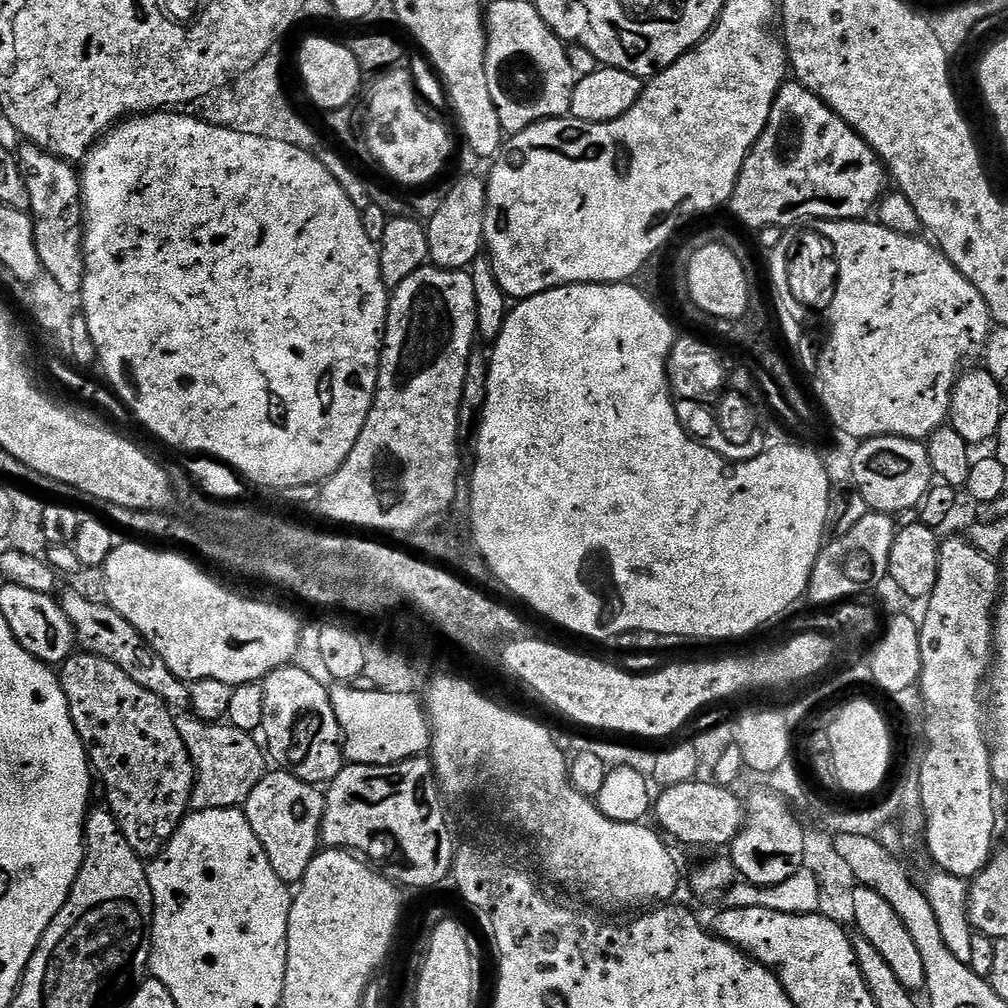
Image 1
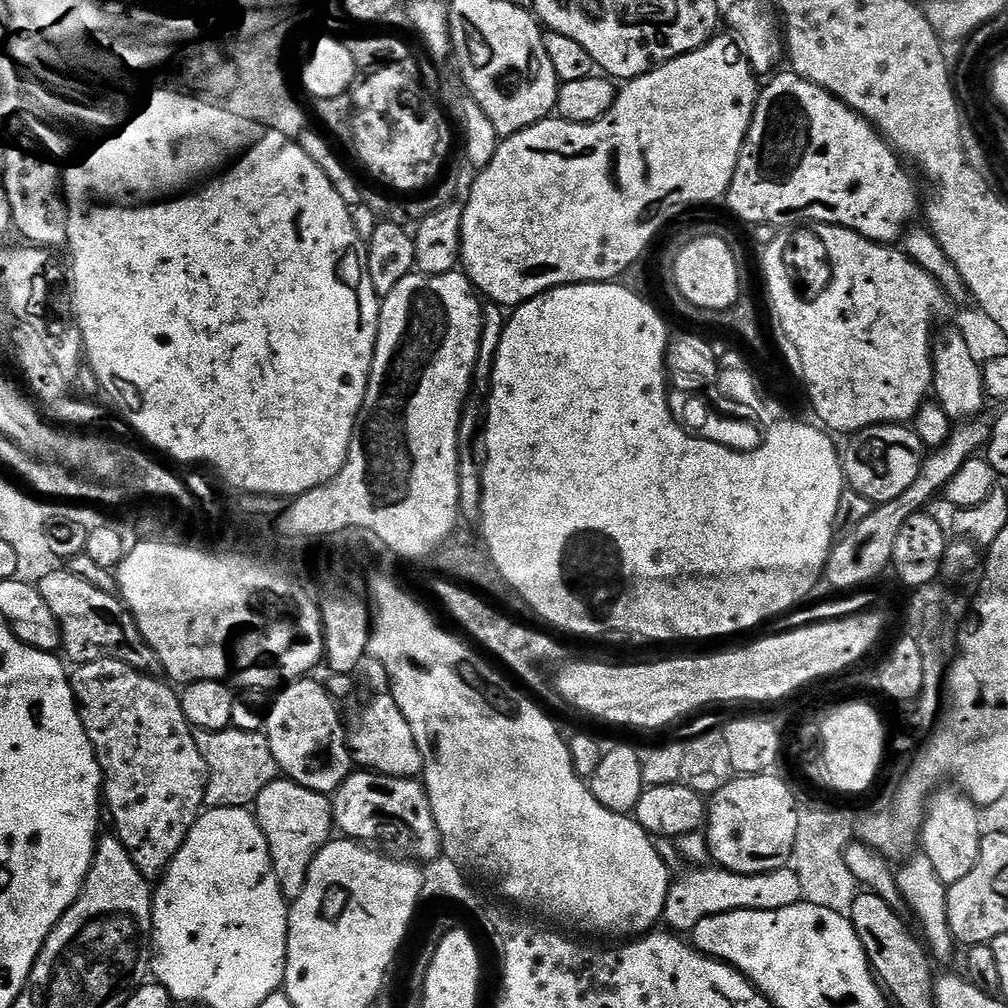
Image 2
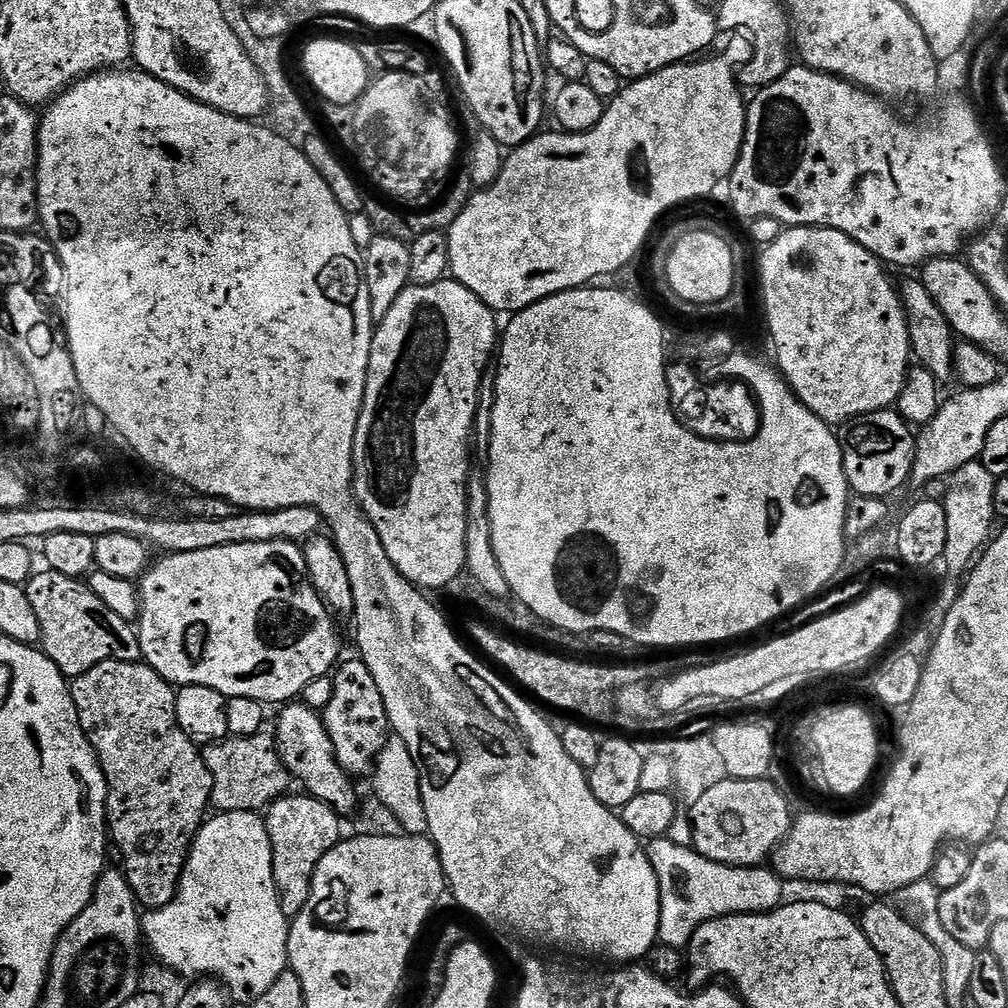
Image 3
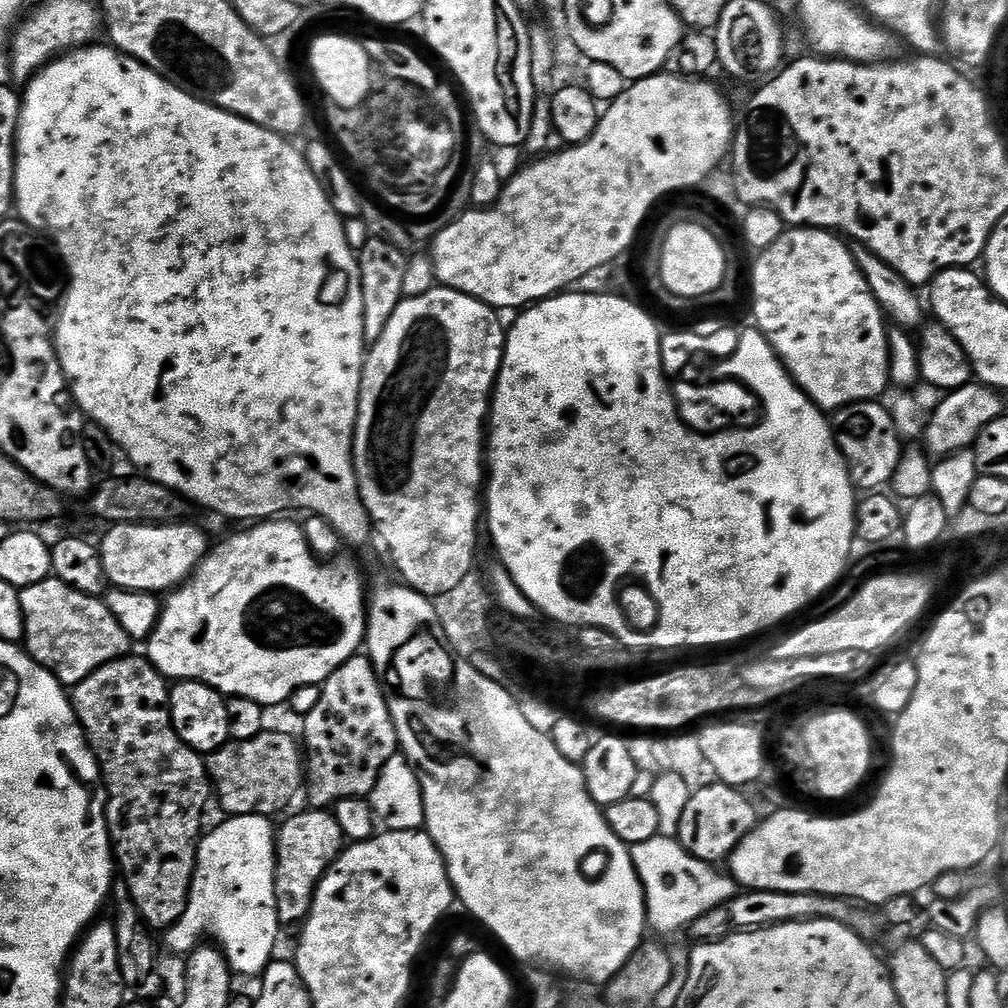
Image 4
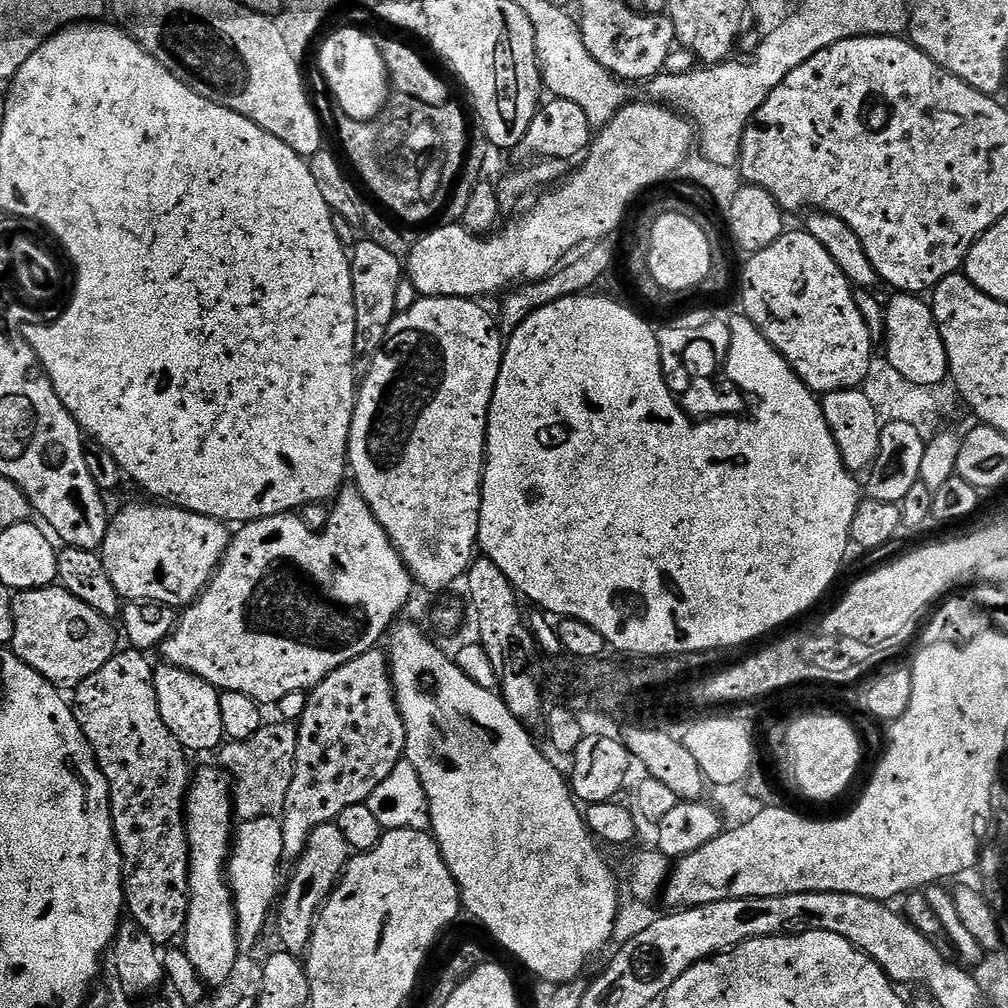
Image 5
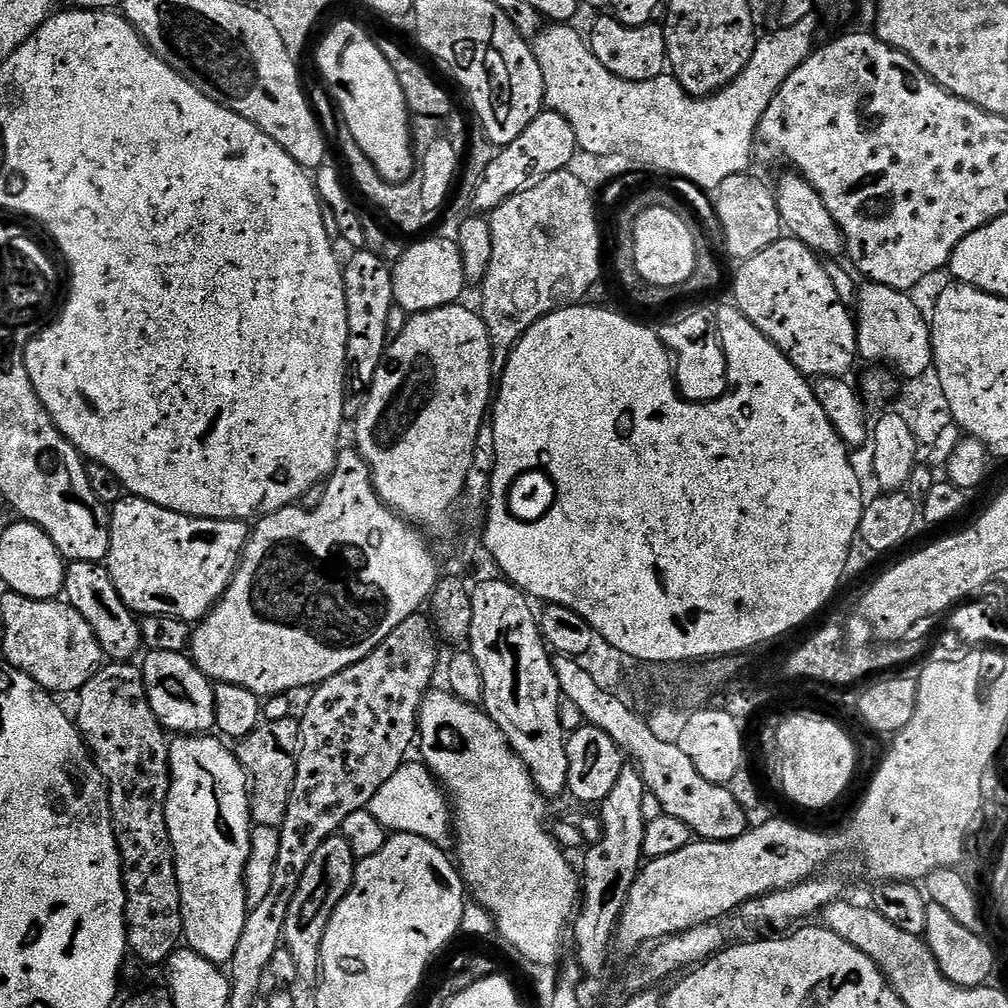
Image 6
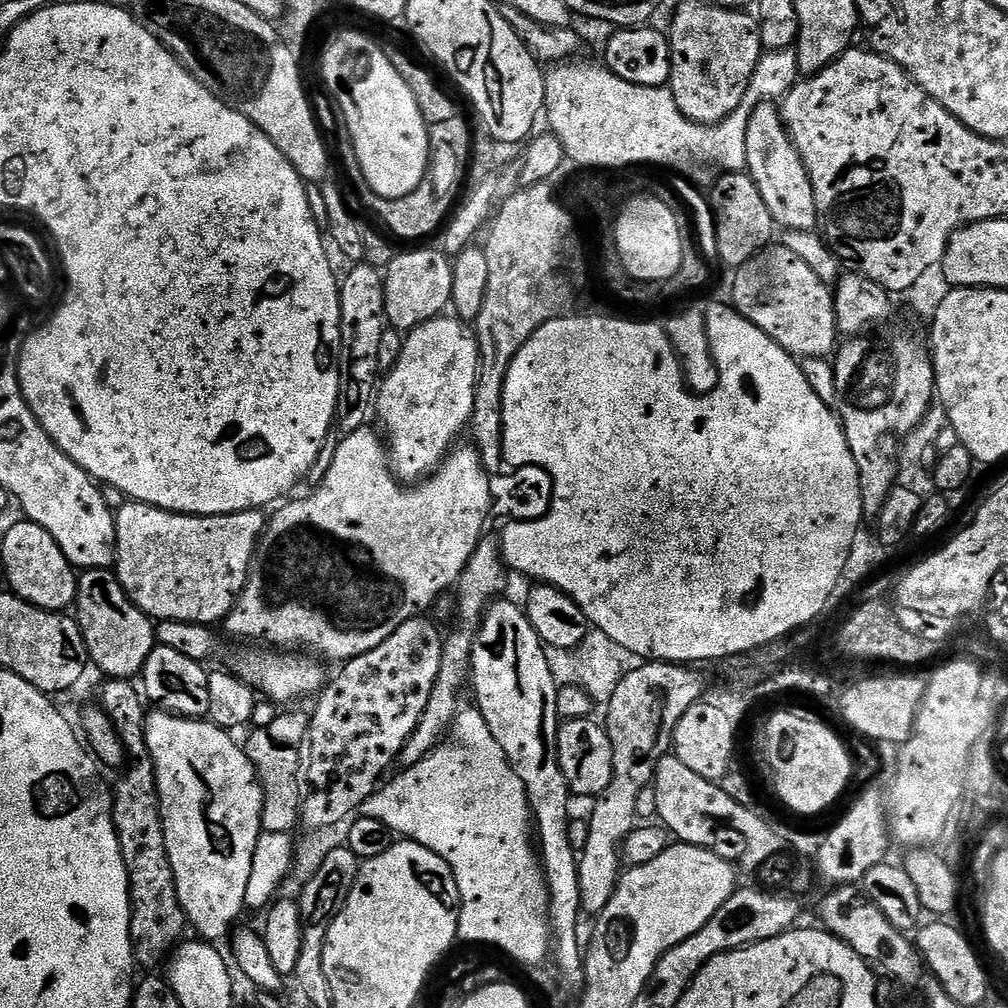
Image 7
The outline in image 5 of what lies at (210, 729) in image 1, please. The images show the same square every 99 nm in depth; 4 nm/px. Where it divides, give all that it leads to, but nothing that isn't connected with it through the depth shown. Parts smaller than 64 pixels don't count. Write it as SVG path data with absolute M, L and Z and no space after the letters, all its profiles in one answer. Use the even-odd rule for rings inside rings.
M292 722L265 723L264 727L245 740L225 743L219 749L219 767L234 781L232 785L232 806L237 821L254 818L283 817L286 794L290 794L290 782L294 782L296 751L298 742L297 725Z

